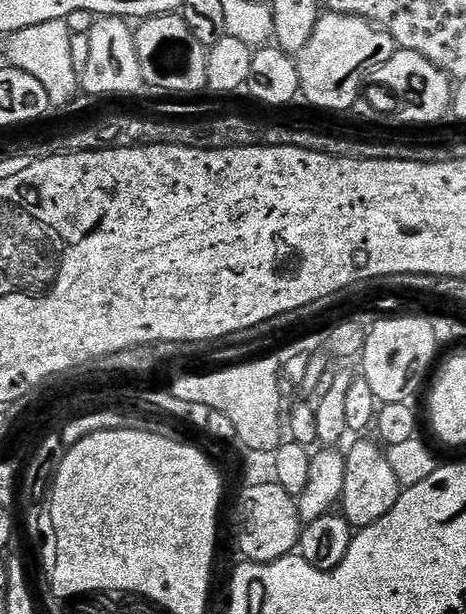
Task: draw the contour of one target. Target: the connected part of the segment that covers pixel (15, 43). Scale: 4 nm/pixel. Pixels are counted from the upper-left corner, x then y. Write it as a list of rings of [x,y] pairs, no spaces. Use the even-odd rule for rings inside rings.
[[[55,20],[42,22],[38,26],[26,26],[7,37],[7,63],[11,67],[30,74],[30,78],[38,78],[38,82],[42,82],[42,90],[46,90],[49,105],[56,110],[62,110],[71,100],[77,99],[81,91],[80,78],[74,72],[71,57],[72,36],[67,20]]]

